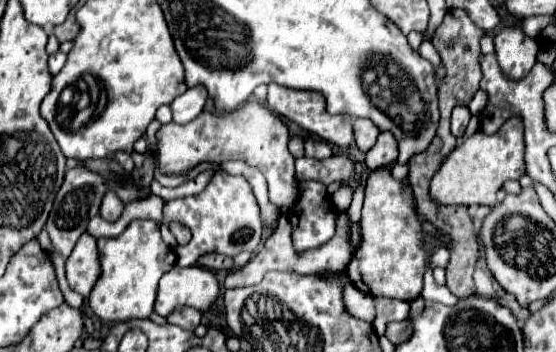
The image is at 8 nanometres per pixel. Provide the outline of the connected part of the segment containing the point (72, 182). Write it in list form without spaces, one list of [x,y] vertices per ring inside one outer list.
[[[68,169],[64,175],[64,183],[54,199],[54,209],[50,211],[50,217],[46,221],[46,231],[52,241],[52,253],[68,257],[72,253],[72,247],[76,245],[78,237],[86,231],[88,221],[98,215],[98,207],[102,203],[102,197],[106,193],[106,181],[92,171],[86,169]]]

